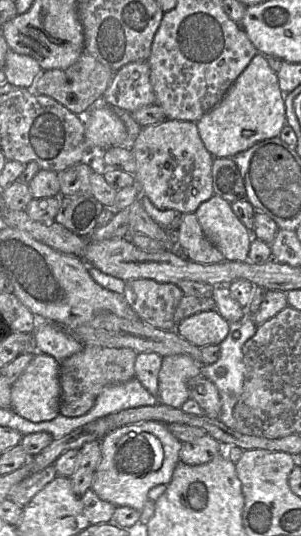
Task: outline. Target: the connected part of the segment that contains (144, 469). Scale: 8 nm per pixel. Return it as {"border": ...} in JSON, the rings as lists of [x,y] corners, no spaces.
{"border":[[[142,421],[117,428],[100,440],[101,459],[93,475],[91,489],[101,500],[115,507],[128,506],[141,512],[149,491],[171,482],[180,462],[183,443],[169,431],[168,425]]]}

